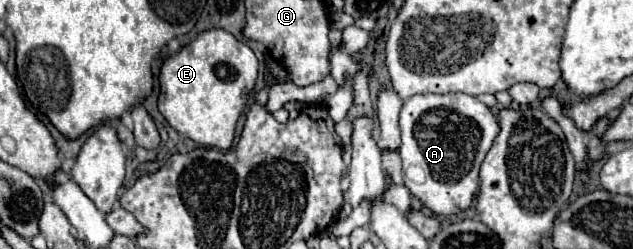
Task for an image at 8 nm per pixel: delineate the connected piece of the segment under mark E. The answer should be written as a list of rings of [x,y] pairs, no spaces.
[[[221,28],[205,30],[179,54],[169,56],[163,62],[159,74],[159,112],[171,128],[193,142],[229,150],[235,138],[237,120],[245,112],[249,94],[255,88],[257,74],[259,62],[247,44]]]

